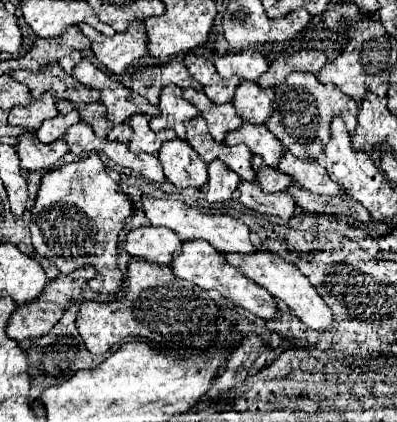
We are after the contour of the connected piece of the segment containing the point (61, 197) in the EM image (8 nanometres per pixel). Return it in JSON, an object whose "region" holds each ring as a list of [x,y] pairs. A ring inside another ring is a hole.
{"region":[[[89,155],[43,175],[31,207],[29,231],[35,251],[51,259],[59,273],[69,275],[77,263],[89,263],[97,271],[89,287],[95,293],[117,293],[123,289],[123,275],[117,267],[117,241],[131,215],[133,209],[127,195],[107,175],[103,161],[97,155]]]}

